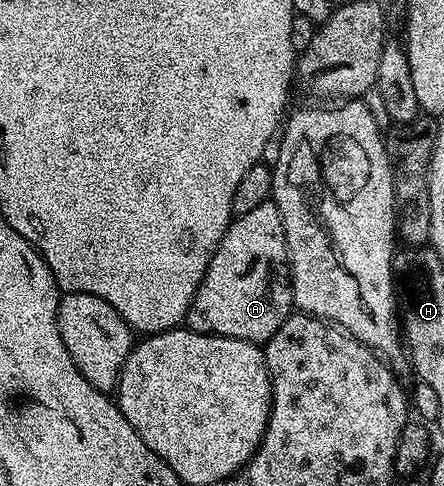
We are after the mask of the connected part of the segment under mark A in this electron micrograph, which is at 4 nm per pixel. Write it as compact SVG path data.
M275 202L254 206L250 214L236 216L229 224L188 307L187 327L214 336L267 342L293 308L282 214Z

